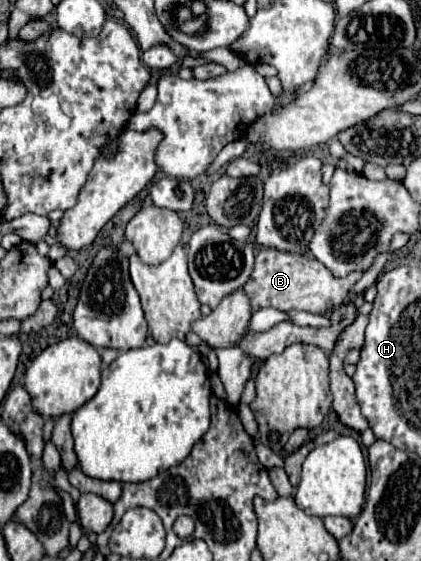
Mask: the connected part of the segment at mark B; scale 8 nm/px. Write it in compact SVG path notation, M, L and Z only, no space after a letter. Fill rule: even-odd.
M261 249L255 257L255 269L251 279L245 283L243 291L251 301L251 311L263 307L275 307L281 311L309 311L309 313L327 313L341 305L353 285L363 277L365 271L353 271L349 277L333 277L325 265L317 259L309 259L299 253L285 253L277 249Z

